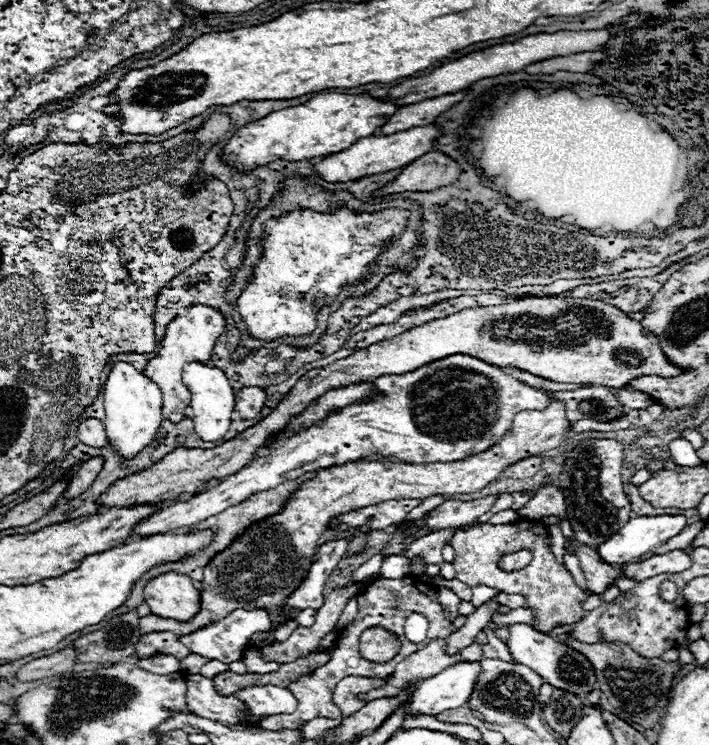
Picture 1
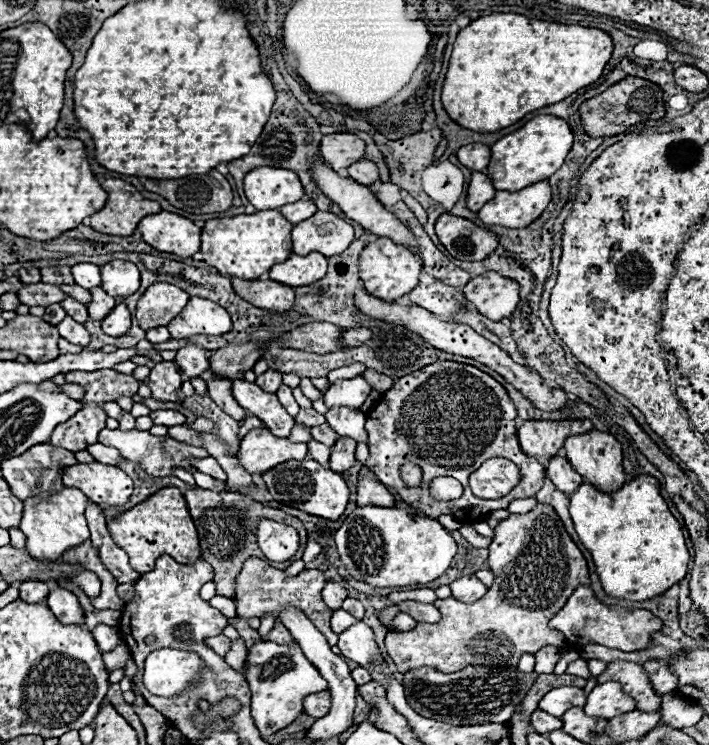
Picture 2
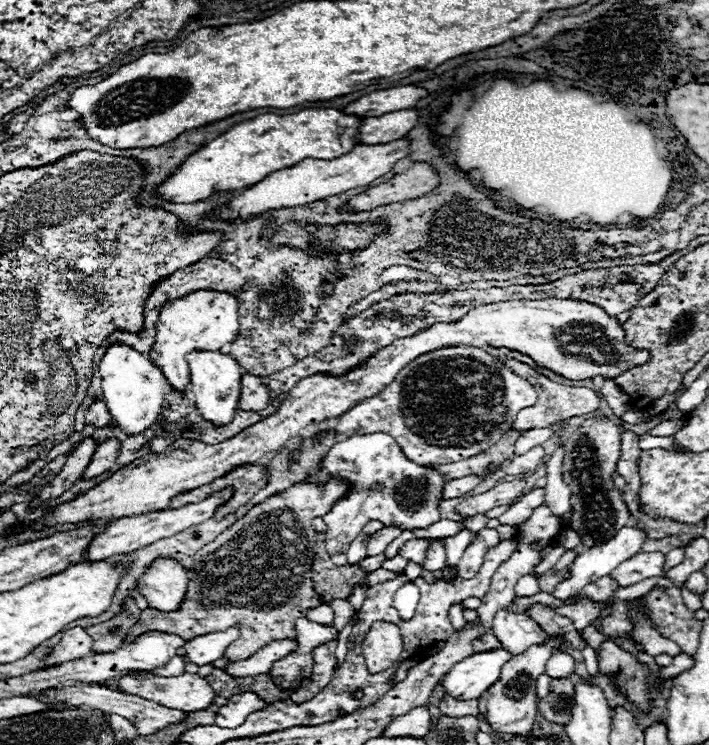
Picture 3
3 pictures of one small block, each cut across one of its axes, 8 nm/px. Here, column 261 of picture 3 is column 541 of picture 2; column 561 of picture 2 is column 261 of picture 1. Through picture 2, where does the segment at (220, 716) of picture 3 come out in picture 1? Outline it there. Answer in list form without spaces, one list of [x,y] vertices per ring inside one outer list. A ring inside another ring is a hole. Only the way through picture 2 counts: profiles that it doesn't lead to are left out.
[[[252,686],[252,688],[238,690],[234,696],[238,700],[244,700],[248,714],[252,718],[264,718],[264,716],[296,710],[296,698],[288,688]]]

